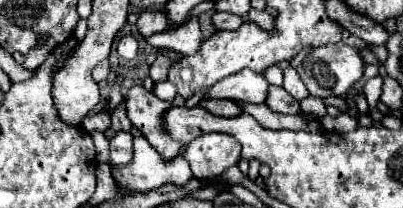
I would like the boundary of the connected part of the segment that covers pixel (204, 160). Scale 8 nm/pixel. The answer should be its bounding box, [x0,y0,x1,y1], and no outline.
[184,134,240,180]

